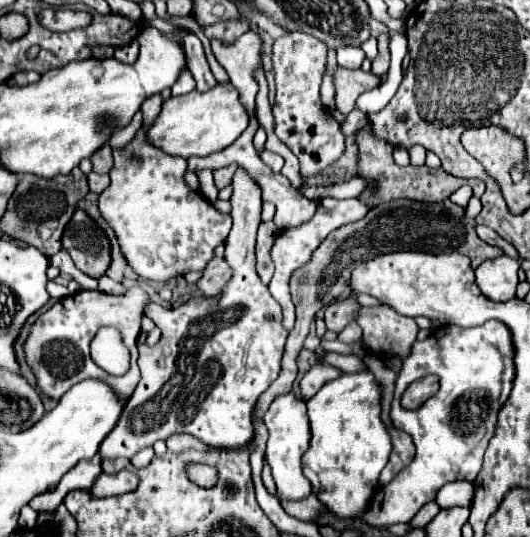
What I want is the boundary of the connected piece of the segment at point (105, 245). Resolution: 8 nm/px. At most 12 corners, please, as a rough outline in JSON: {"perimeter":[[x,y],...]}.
{"perimeter":[[77,210],[63,232],[75,266],[99,280],[111,266],[107,234]]}

